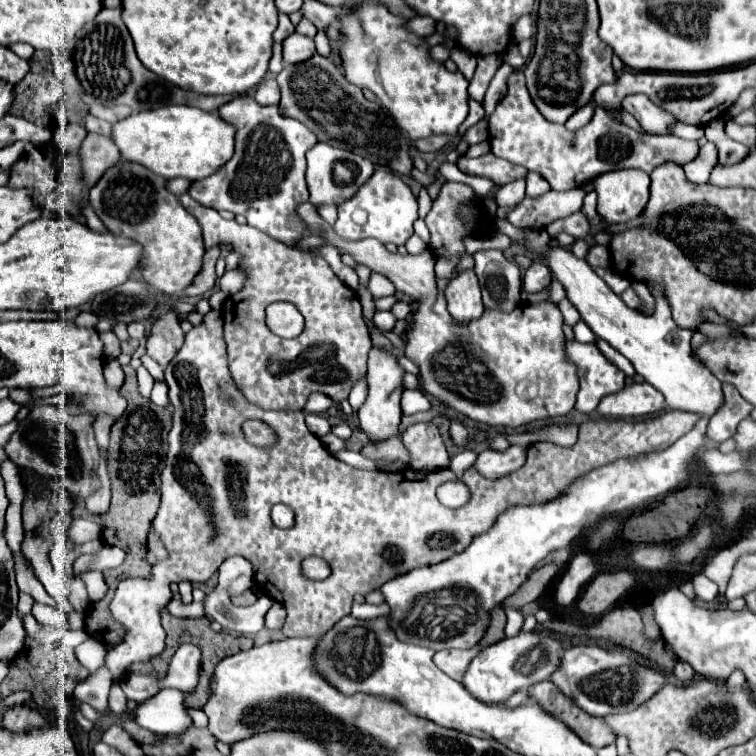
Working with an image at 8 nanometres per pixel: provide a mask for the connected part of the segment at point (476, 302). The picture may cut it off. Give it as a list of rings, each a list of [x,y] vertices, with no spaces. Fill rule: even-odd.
[[[462,271],[446,287],[448,313],[456,323],[470,323],[480,319],[484,305],[480,299],[480,285],[474,271]]]

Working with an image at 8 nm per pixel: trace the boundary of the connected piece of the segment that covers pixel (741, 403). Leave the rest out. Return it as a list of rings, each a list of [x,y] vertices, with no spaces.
[[[724,383],[722,393],[724,393],[724,403],[710,417],[710,425],[708,425],[708,439],[712,443],[722,443],[726,439],[732,439],[736,435],[740,421],[748,419],[752,413],[752,405],[744,401],[742,395],[732,385]]]

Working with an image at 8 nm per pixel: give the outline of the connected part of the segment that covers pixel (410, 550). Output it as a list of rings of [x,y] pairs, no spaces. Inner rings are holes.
[[[210,311],[210,313],[204,317],[204,323],[202,323],[202,325],[198,325],[198,327],[194,327],[190,333],[186,333],[186,339],[184,339],[182,349],[178,351],[178,355],[172,359],[172,363],[170,363],[168,369],[166,369],[166,385],[168,385],[168,389],[170,389],[170,403],[174,405],[174,425],[172,425],[172,431],[170,431],[170,435],[168,435],[168,439],[170,439],[170,451],[168,451],[168,455],[166,455],[166,467],[164,467],[164,471],[162,471],[162,475],[160,475],[160,481],[162,481],[162,491],[160,491],[160,495],[162,495],[162,497],[160,497],[160,509],[158,509],[158,515],[156,515],[156,519],[154,519],[154,527],[156,527],[156,531],[160,533],[162,543],[166,545],[166,549],[168,549],[168,553],[170,553],[170,559],[160,561],[158,565],[152,567],[152,579],[124,579],[124,581],[118,583],[118,589],[116,589],[116,595],[114,595],[114,599],[112,599],[110,609],[112,609],[114,619],[116,619],[118,623],[122,623],[122,625],[128,629],[128,633],[124,635],[124,641],[122,641],[120,645],[116,645],[114,651],[110,651],[110,653],[106,655],[106,665],[108,665],[108,669],[112,671],[112,679],[114,681],[120,681],[120,679],[126,675],[126,671],[128,671],[126,667],[130,667],[132,663],[150,661],[152,657],[156,657],[156,655],[164,649],[164,629],[162,629],[162,625],[160,625],[160,611],[164,609],[164,605],[166,605],[166,603],[170,601],[170,597],[172,597],[172,593],[170,593],[170,583],[178,583],[178,581],[186,581],[186,579],[188,579],[188,581],[196,581],[196,583],[204,583],[204,581],[208,581],[208,579],[218,571],[218,567],[222,565],[222,561],[228,559],[228,557],[232,557],[232,555],[242,555],[242,557],[246,557],[246,559],[254,565],[258,589],[260,589],[262,593],[270,595],[272,599],[276,599],[278,603],[282,603],[282,605],[286,607],[288,617],[286,617],[286,623],[284,623],[284,627],[282,627],[282,633],[284,633],[286,637],[320,637],[320,635],[324,635],[334,623],[338,623],[342,617],[350,615],[350,609],[352,609],[352,603],[354,603],[354,595],[356,595],[356,593],[366,595],[366,593],[370,593],[372,589],[382,587],[382,583],[394,579],[396,575],[408,573],[408,571],[412,571],[412,569],[416,569],[416,567],[434,565],[434,563],[440,563],[440,561],[450,559],[450,557],[456,555],[456,553],[462,553],[462,551],[470,545],[470,541],[472,541],[476,535],[480,535],[480,533],[488,531],[488,527],[492,527],[492,523],[496,521],[496,515],[500,515],[500,511],[504,511],[504,509],[508,509],[508,507],[512,507],[512,505],[516,505],[516,503],[540,503],[540,501],[556,499],[556,495],[564,493],[566,483],[572,483],[572,479],[576,479],[576,477],[580,477],[580,475],[584,475],[584,473],[588,473],[588,471],[592,471],[592,469],[596,469],[596,467],[600,467],[600,465],[608,465],[608,463],[612,463],[612,461],[616,461],[616,459],[622,459],[622,457],[638,457],[638,455],[646,455],[646,453],[650,453],[650,451],[666,449],[666,447],[670,447],[674,441],[678,441],[682,435],[686,435],[686,433],[694,427],[694,423],[700,419],[700,415],[696,415],[696,413],[686,413],[686,411],[664,411],[664,413],[660,413],[658,417],[650,417],[650,419],[644,419],[644,421],[596,419],[596,421],[580,423],[580,435],[578,435],[576,445],[572,445],[572,447],[558,447],[558,445],[554,445],[554,443],[534,443],[534,445],[530,445],[530,449],[528,449],[528,459],[526,459],[524,467],[520,467],[518,471],[512,471],[510,475],[504,475],[504,477],[500,477],[500,479],[490,481],[490,479],[482,477],[482,475],[476,471],[476,467],[468,467],[468,469],[462,473],[460,479],[468,485],[468,489],[470,489],[470,493],[472,493],[472,499],[470,499],[468,505],[464,505],[464,507],[460,507],[460,509],[448,509],[448,507],[444,507],[444,505],[438,503],[438,499],[436,499],[436,489],[438,489],[438,485],[442,485],[444,481],[458,479],[456,473],[454,473],[452,469],[436,469],[436,471],[426,471],[426,473],[422,473],[422,471],[412,471],[412,469],[404,469],[404,471],[396,471],[396,473],[386,473],[386,471],[362,471],[362,469],[356,469],[356,467],[350,467],[350,465],[344,465],[344,463],[336,461],[336,459],[328,453],[328,449],[318,441],[318,437],[312,435],[312,433],[308,431],[308,427],[306,427],[306,423],[304,423],[304,413],[302,413],[302,411],[264,411],[264,409],[260,409],[258,405],[248,403],[246,397],[238,391],[238,387],[232,385],[232,375],[230,375],[230,371],[228,371],[228,361],[226,361],[226,343],[224,343],[224,335],[222,335],[222,323],[224,323],[224,321],[222,321],[222,313],[220,313],[220,311]],[[224,395],[230,395],[232,399],[236,399],[236,405],[226,403],[226,401],[224,401]],[[198,411],[204,411],[204,415],[202,415],[202,433],[198,433]],[[242,419],[260,419],[260,421],[264,421],[266,425],[270,425],[270,429],[276,431],[278,441],[276,441],[270,449],[258,449],[258,447],[250,445],[250,443],[244,439],[244,433],[242,433]],[[274,503],[284,503],[284,505],[290,505],[290,507],[294,509],[294,513],[296,513],[296,525],[294,525],[292,529],[278,529],[278,527],[272,523],[272,519],[270,519],[270,509],[274,507]],[[310,555],[322,557],[322,559],[326,559],[326,561],[330,563],[332,575],[330,575],[328,579],[324,579],[324,581],[308,581],[308,579],[304,579],[304,577],[300,575],[300,573],[302,573],[302,571],[300,571],[302,559],[304,559],[304,557],[310,557]]]

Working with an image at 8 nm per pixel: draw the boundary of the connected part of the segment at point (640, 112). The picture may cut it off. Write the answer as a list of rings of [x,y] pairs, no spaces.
[[[646,95],[624,97],[622,109],[628,111],[640,123],[640,127],[644,127],[646,133],[664,135],[668,131],[668,125],[676,121],[672,119],[672,115],[668,115],[668,111],[664,111],[662,107],[656,107]]]

